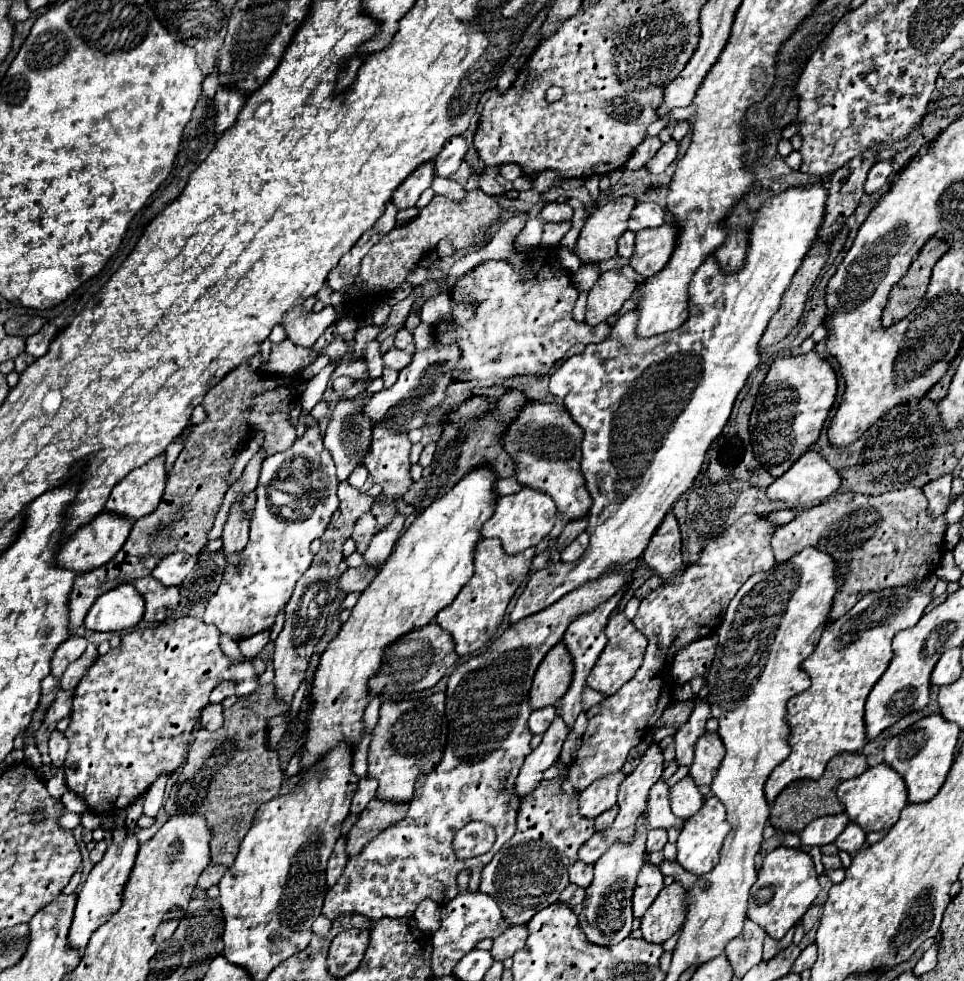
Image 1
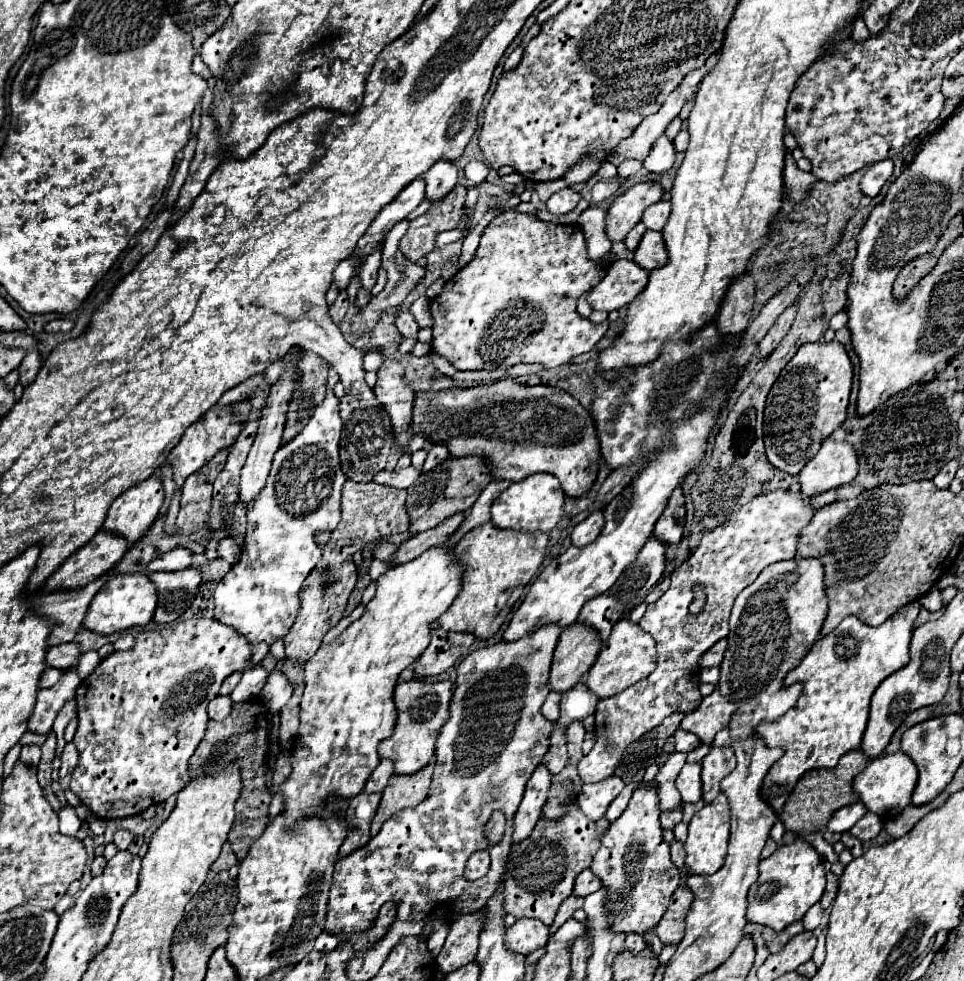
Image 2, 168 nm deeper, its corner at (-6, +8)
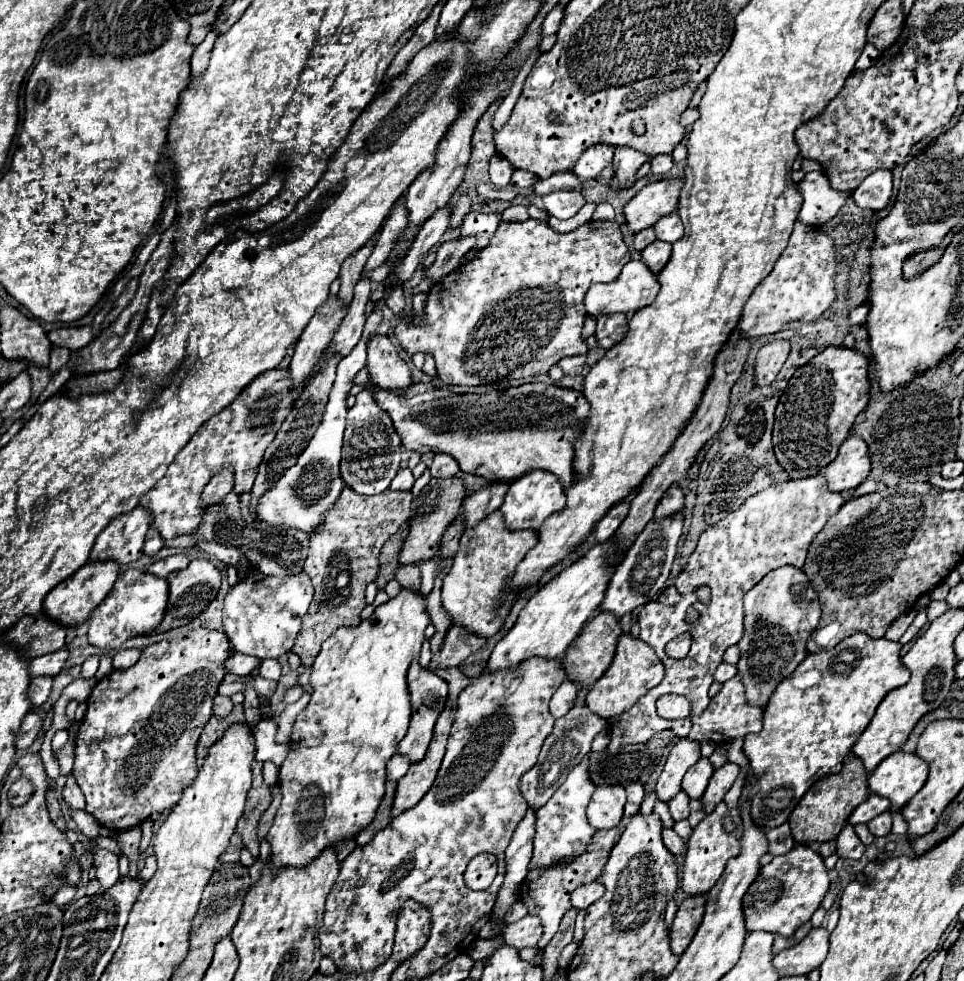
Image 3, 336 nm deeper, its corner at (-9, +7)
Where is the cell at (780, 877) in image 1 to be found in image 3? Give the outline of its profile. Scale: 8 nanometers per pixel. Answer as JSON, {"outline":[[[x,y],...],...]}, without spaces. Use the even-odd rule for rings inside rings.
{"outline":[[[798,845],[790,853],[774,857],[768,865],[760,869],[760,875],[744,895],[742,905],[748,931],[770,931],[784,937],[792,935],[798,925],[810,921],[812,913],[820,907],[828,885],[828,869],[824,867],[822,857],[814,849]]]}

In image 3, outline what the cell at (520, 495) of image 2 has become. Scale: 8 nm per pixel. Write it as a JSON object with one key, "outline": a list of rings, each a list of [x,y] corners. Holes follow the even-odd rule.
{"outline":[[[530,471],[526,475],[522,475],[520,479],[512,481],[508,487],[508,493],[504,497],[504,503],[500,507],[500,513],[504,515],[506,527],[510,531],[522,531],[522,529],[540,529],[540,525],[544,523],[546,517],[550,517],[552,513],[562,511],[562,507],[566,505],[566,493],[564,493],[564,485],[550,473],[550,471]]]}

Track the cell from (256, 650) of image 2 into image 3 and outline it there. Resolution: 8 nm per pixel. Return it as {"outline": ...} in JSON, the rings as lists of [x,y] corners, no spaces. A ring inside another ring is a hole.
{"outline":[[[232,649],[232,657],[228,659],[226,669],[228,669],[230,673],[236,673],[236,675],[248,675],[248,673],[252,673],[258,665],[260,665],[260,659],[258,659],[258,657],[242,655],[242,653],[238,653],[238,651]]]}

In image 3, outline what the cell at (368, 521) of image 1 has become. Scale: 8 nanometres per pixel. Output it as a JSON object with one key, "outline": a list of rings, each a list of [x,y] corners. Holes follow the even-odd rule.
{"outline":[[[408,563],[408,565],[398,565],[394,579],[408,589],[420,589],[420,569],[416,563]]]}

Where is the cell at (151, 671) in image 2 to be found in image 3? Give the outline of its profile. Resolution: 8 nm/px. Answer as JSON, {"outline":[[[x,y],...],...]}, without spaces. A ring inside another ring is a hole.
{"outline":[[[196,627],[196,629],[190,629],[186,633],[186,637],[180,637],[180,639],[164,639],[160,643],[154,643],[154,645],[148,645],[142,649],[142,655],[140,659],[128,667],[128,669],[112,669],[112,673],[108,673],[104,679],[100,679],[92,693],[88,695],[88,709],[86,709],[86,715],[80,723],[80,729],[78,729],[78,735],[76,735],[76,759],[74,759],[74,777],[78,781],[78,787],[82,789],[84,797],[86,797],[86,811],[90,815],[96,817],[96,821],[106,827],[106,829],[112,829],[112,831],[122,831],[122,829],[130,829],[130,827],[136,827],[138,823],[146,821],[152,813],[164,813],[166,809],[174,807],[178,801],[180,801],[180,795],[182,791],[194,783],[196,779],[196,745],[198,745],[198,739],[200,739],[200,733],[204,729],[204,725],[208,723],[208,719],[212,717],[212,699],[218,695],[218,685],[222,683],[224,675],[228,673],[226,671],[226,661],[230,659],[230,641],[228,637],[222,633],[222,631],[212,631],[208,627]]]}

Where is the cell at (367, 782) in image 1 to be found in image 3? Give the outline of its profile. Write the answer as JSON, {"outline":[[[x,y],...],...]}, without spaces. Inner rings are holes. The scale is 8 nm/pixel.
{"outline":[[[394,755],[390,761],[388,761],[388,767],[386,767],[386,779],[388,781],[398,781],[400,777],[406,775],[410,767],[410,761],[404,757],[404,755]]]}

